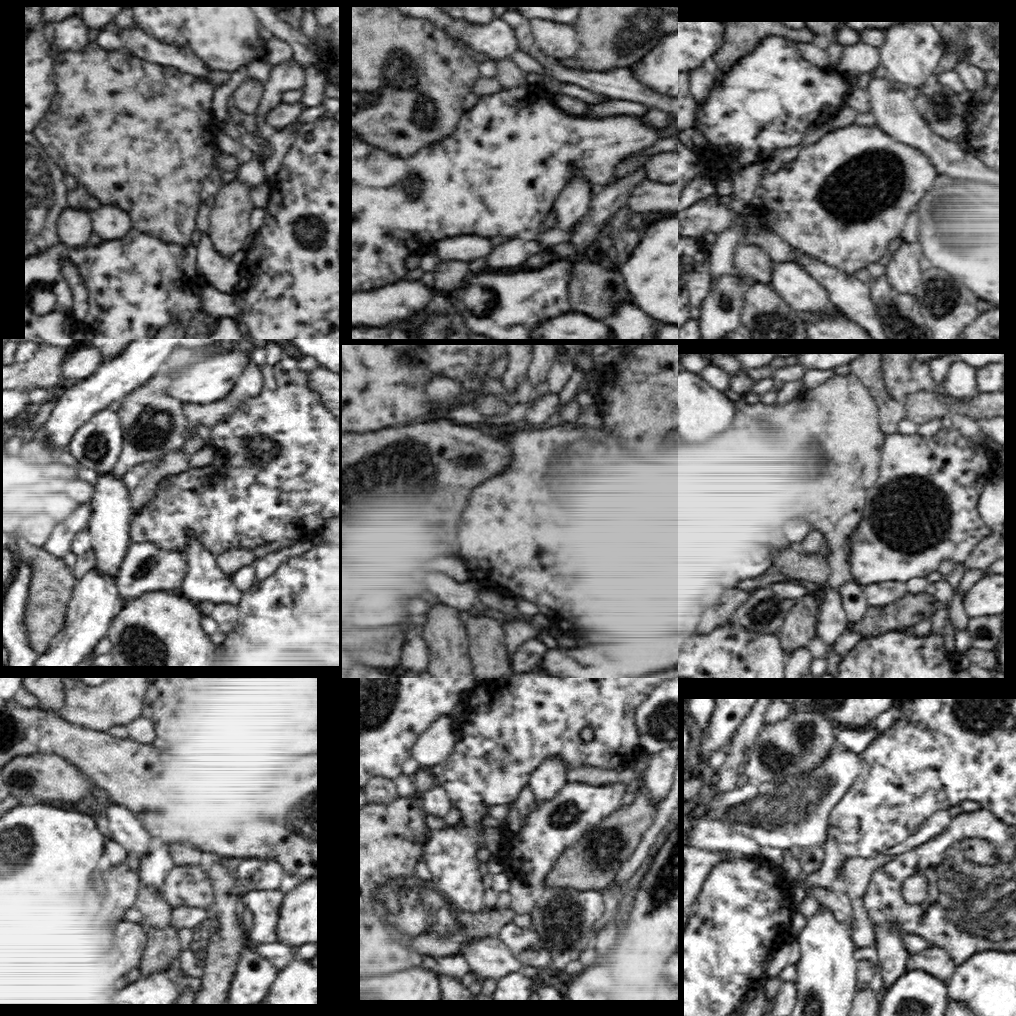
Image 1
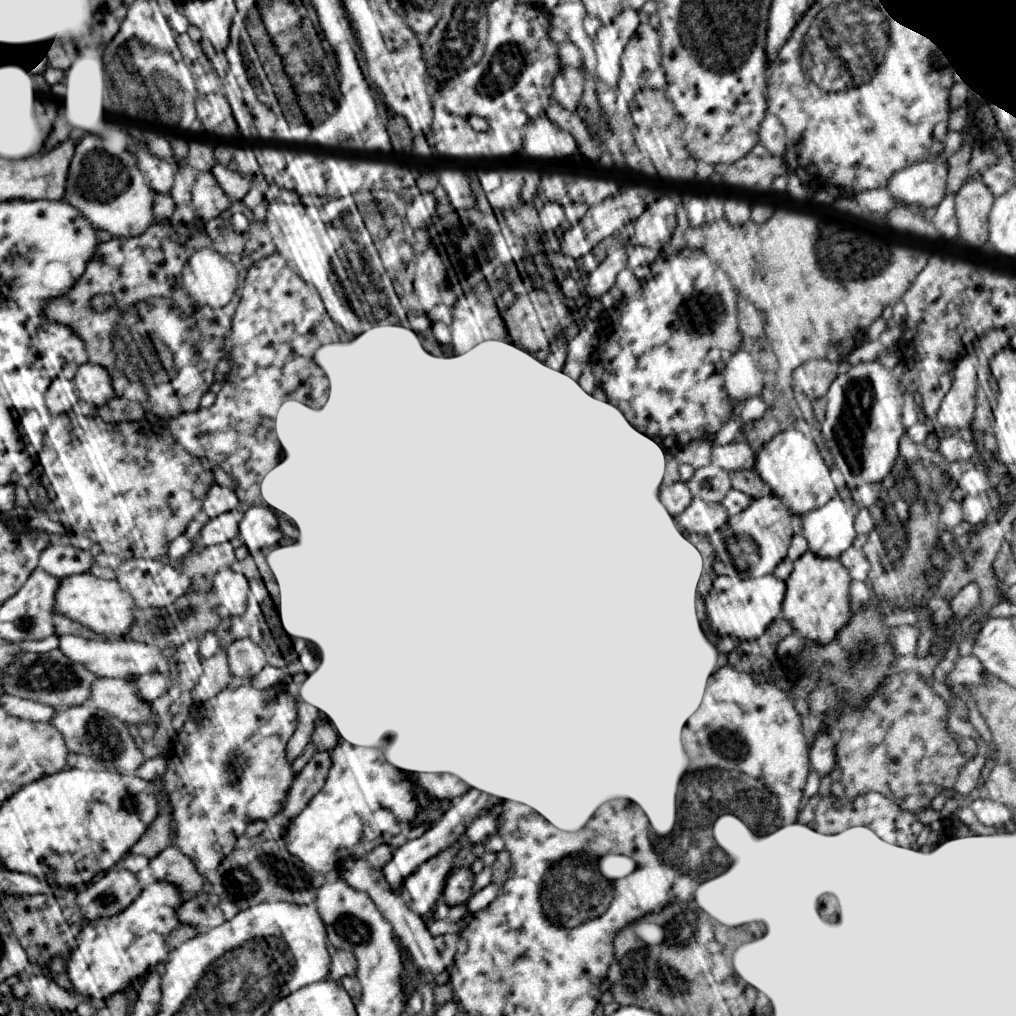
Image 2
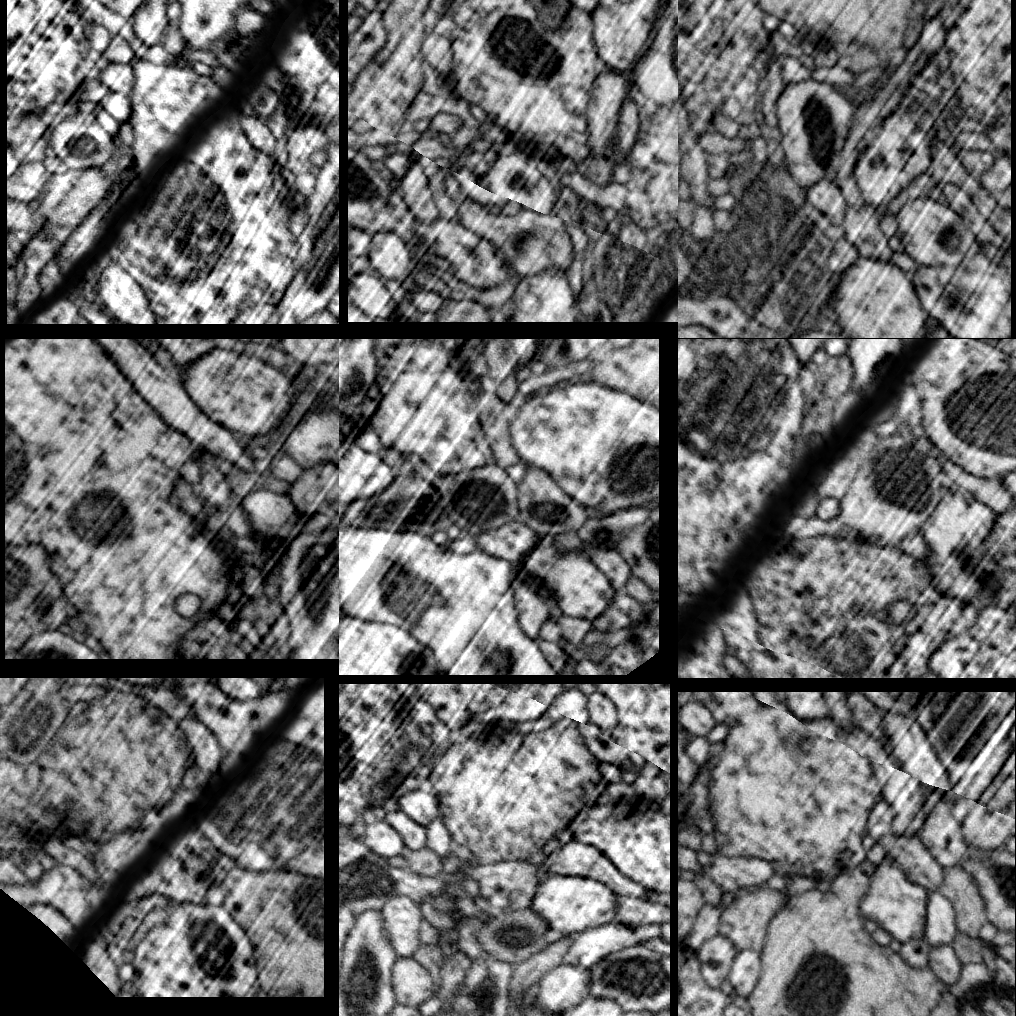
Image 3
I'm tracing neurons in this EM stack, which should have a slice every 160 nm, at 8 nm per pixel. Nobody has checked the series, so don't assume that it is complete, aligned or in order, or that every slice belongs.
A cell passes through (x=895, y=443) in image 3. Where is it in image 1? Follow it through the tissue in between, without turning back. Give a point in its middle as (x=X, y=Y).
(x=918, y=1001)

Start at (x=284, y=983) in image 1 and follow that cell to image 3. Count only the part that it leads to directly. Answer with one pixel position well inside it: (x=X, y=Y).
(x=931, y=232)

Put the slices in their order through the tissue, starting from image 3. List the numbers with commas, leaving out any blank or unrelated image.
3, 2, 1

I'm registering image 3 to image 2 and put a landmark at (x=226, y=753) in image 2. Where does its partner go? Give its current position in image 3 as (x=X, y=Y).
(x=423, y=380)

